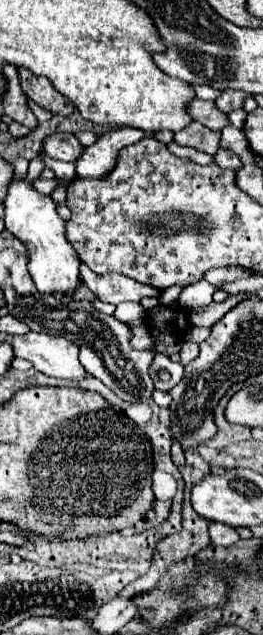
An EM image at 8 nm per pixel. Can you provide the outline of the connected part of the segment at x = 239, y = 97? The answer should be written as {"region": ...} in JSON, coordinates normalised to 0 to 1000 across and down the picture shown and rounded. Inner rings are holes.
{"region":[[[863,140],[848,143],[848,150],[817,159],[817,165],[848,175],[848,178],[878,178],[878,175],[901,175],[924,169],[924,156],[939,153],[939,146],[924,143],[886,143],[886,140]]]}

